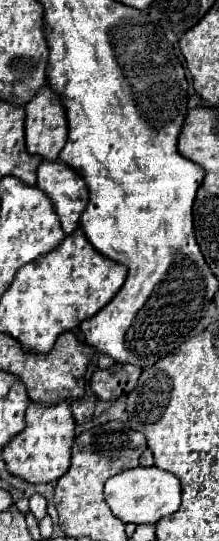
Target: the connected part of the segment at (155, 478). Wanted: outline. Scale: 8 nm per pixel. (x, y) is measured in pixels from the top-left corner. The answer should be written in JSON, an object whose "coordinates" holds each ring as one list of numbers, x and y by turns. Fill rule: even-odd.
{"coordinates":[[137,467,123,471,105,483,105,501,111,513,123,523,157,523,159,519,175,513,181,505,181,483,175,475,157,467]]}

